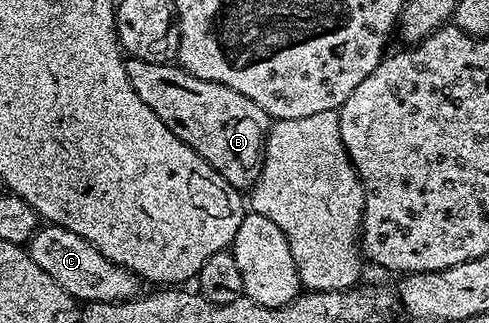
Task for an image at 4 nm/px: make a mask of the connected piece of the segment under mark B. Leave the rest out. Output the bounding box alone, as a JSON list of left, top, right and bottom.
[126,59,270,190]

